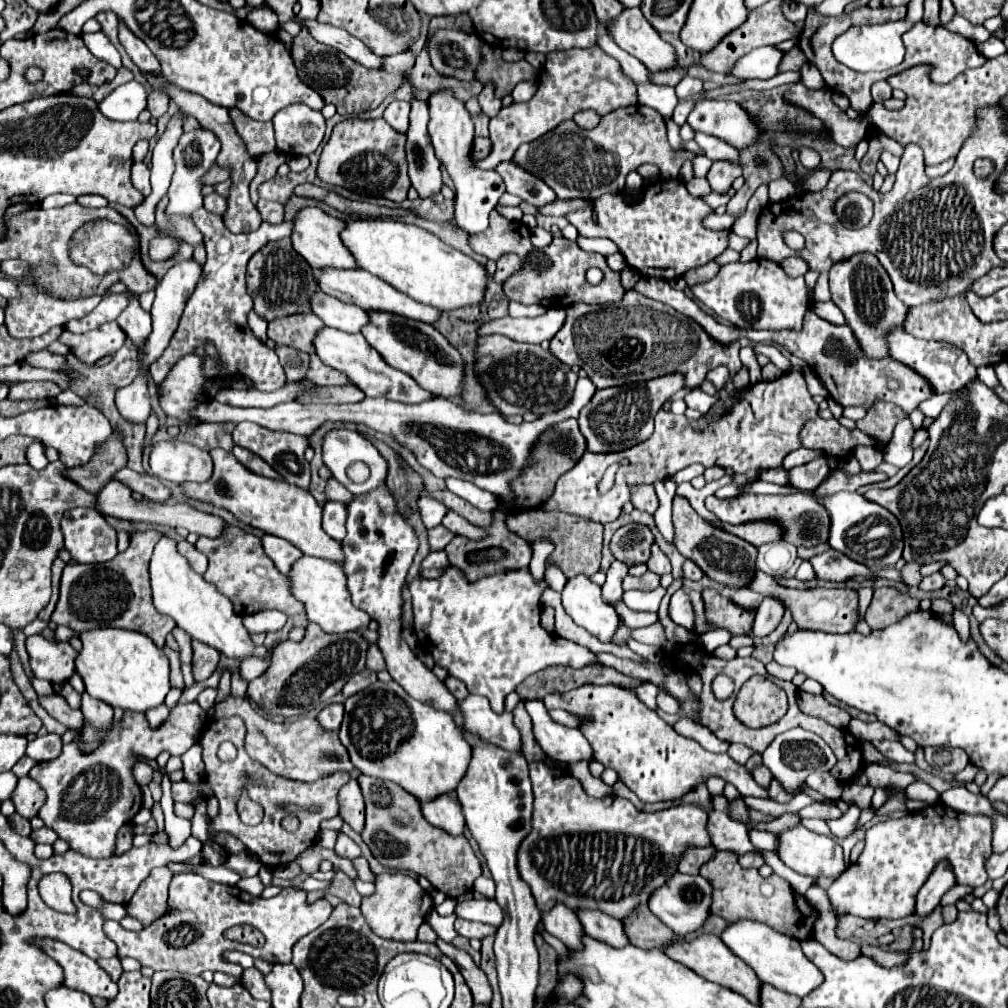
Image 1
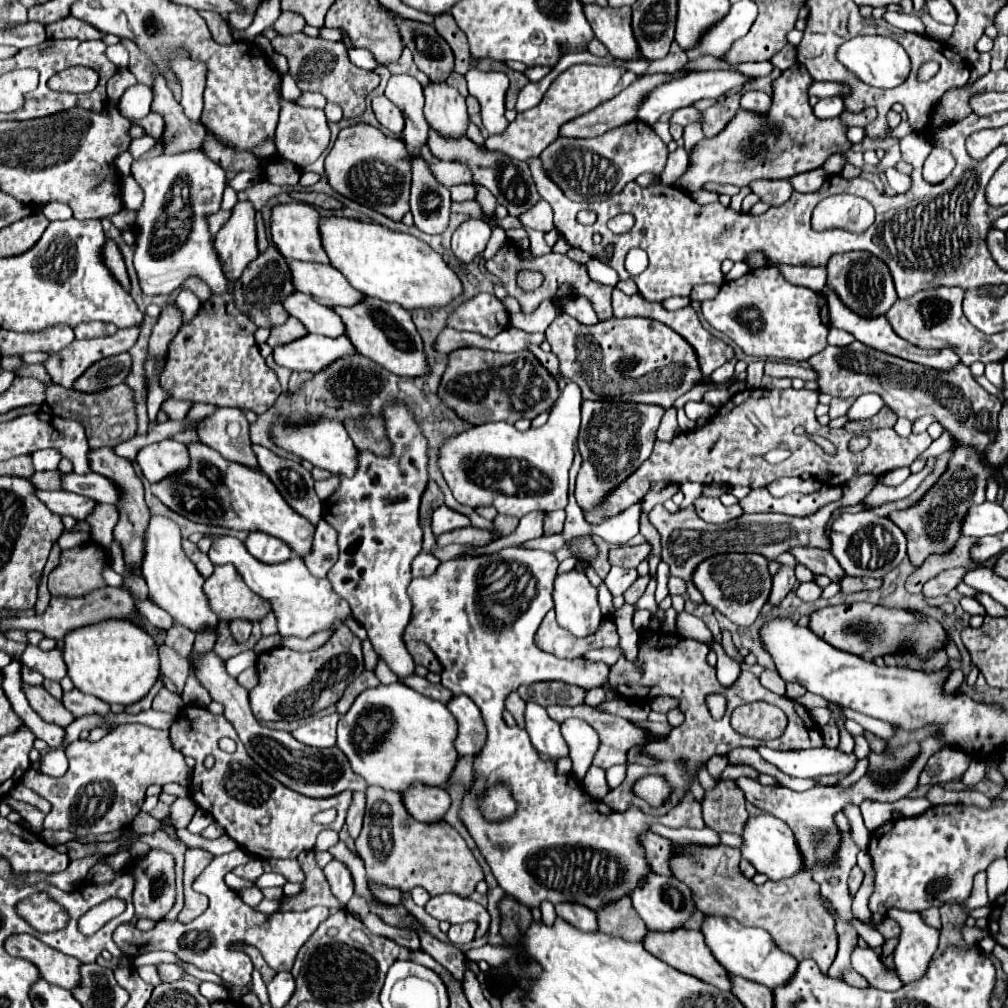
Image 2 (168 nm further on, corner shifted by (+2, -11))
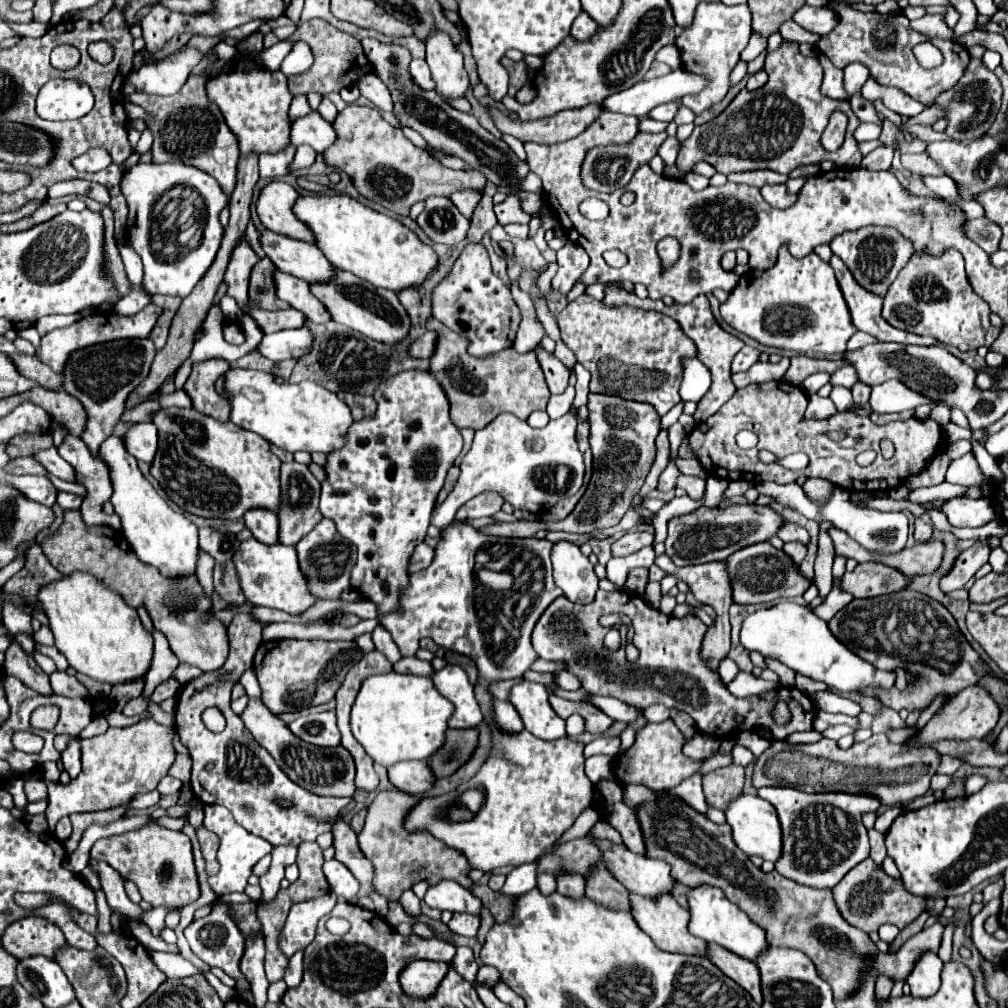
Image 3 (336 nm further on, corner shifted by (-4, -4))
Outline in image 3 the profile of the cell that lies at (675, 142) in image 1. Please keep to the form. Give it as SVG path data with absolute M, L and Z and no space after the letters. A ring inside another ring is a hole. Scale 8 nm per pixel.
M642 118L640 120L640 130L642 132L664 132L668 128L668 122L658 122L652 118Z

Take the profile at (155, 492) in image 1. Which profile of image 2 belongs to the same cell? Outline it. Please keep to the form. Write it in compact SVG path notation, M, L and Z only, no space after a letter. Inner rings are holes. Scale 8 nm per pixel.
M62 473L60 481L62 481L64 491L72 491L72 493L90 497L96 503L114 503L114 495L118 493L118 491L114 491L114 487L110 487L110 479L102 479L94 473L86 473L86 475Z

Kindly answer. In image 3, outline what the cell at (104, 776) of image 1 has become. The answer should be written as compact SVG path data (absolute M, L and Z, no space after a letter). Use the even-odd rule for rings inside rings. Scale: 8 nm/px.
M144 718L126 728L108 728L104 734L82 740L82 772L68 784L46 782L48 786L48 828L54 828L62 816L76 812L98 812L116 806L130 806L136 794L152 792L168 774L176 760L174 728Z

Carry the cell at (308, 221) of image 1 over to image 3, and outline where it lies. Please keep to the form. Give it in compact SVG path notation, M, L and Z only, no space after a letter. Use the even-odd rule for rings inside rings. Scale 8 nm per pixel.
M280 180L270 182L260 192L258 216L262 224L276 234L284 234L294 240L316 244L314 232L310 232L308 226L296 214L292 214L292 204L296 202L296 198L300 198L300 194L290 184Z

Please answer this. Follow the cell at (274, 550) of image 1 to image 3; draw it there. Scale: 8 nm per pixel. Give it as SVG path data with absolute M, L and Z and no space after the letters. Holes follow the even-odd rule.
M250 510L244 514L246 528L252 536L264 544L276 544L280 534L280 520L270 510Z

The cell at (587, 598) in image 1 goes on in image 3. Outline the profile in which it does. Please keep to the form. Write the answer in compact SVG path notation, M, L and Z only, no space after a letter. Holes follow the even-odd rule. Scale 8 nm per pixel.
M556 542L552 550L552 566L554 566L554 582L558 588L562 588L564 596L572 600L574 604L590 604L596 598L598 592L598 576L594 574L594 566L590 560L580 552L578 546L570 542Z

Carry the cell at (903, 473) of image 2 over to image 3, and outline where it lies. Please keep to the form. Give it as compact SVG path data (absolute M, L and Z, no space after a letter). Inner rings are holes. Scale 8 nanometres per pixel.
M966 454L958 460L954 460L950 466L948 466L948 472L946 472L946 482L952 482L952 484L962 484L962 486L978 486L982 484L986 478L976 462L976 458L972 454Z

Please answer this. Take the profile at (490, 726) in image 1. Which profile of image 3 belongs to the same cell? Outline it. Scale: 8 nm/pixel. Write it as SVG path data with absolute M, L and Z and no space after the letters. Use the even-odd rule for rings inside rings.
M448 664L444 670L434 672L432 680L438 692L456 706L456 712L448 722L450 728L476 728L482 722L482 712L474 698L474 686L460 666Z

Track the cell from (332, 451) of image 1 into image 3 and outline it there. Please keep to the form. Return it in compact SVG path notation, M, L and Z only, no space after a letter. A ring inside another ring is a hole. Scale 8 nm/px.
M230 368L226 374L226 390L232 404L230 420L288 452L334 452L334 448L344 446L344 432L354 422L350 408L334 392L316 382L276 384L268 372Z

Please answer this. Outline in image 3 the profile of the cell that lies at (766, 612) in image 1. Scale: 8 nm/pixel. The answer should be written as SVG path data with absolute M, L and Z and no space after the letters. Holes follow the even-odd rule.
M788 542L788 544L784 544L784 552L786 552L786 556L792 558L792 562L796 566L800 566L802 560L804 560L804 556L806 556L806 546L802 546L798 542Z

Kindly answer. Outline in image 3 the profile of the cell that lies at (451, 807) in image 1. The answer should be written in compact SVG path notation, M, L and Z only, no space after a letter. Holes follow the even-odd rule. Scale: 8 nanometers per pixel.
M398 762L388 768L388 778L390 784L396 786L400 792L418 792L426 794L430 788L436 784L436 776L432 776L432 770L428 768L426 762Z

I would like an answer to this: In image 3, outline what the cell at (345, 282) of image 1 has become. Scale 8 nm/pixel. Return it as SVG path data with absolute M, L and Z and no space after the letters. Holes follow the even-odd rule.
M270 230L260 234L260 242L266 256L276 264L278 270L302 278L308 284L326 284L336 276L336 268L318 246Z

